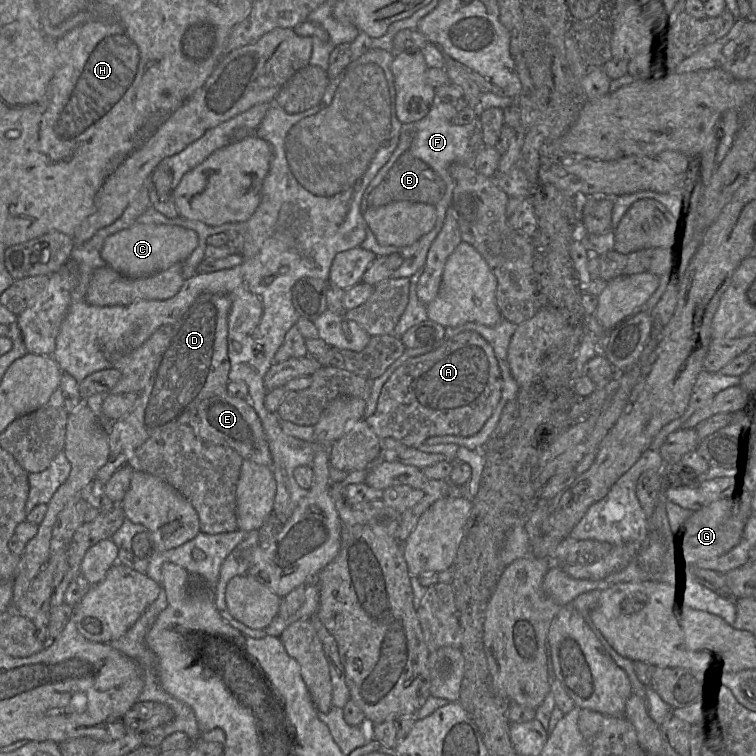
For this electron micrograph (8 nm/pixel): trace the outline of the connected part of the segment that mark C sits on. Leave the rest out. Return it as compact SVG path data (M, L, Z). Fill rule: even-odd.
M133 223L130 227L108 236L101 249L102 259L129 278L140 278L166 270L184 261L197 248L198 234L175 225Z

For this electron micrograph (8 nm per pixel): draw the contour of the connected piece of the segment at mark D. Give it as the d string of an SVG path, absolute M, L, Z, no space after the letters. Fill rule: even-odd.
M203 293L197 297L180 320L173 325L173 337L166 352L156 364L155 370L139 394L132 411L109 428L109 457L97 472L93 485L103 487L112 475L129 460L157 429L175 422L179 416L201 400L226 390L229 382L228 316L230 299L222 294Z

